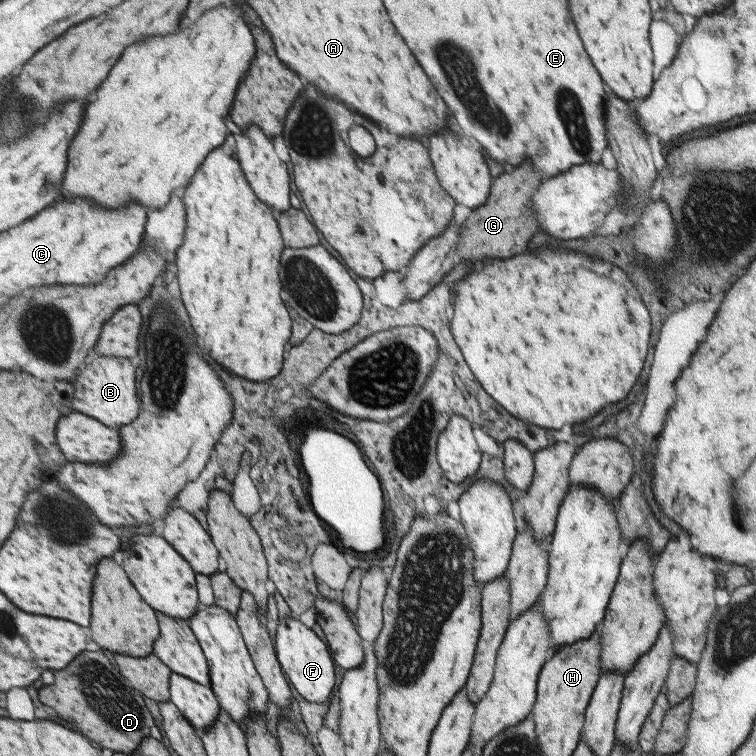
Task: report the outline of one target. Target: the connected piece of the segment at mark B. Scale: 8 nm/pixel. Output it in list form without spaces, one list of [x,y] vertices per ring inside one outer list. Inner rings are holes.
[[[92,353],[81,376],[77,378],[77,394],[73,406],[109,427],[132,424],[140,417],[142,410],[142,400],[137,390],[136,360]]]

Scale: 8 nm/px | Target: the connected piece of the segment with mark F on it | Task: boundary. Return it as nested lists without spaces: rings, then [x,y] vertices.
[[[291,614],[285,619],[278,619],[276,638],[276,654],[280,660],[288,680],[295,690],[307,702],[325,702],[331,696],[331,690],[335,686],[335,670],[333,670],[333,658],[327,652],[327,646],[305,628],[297,617]]]

